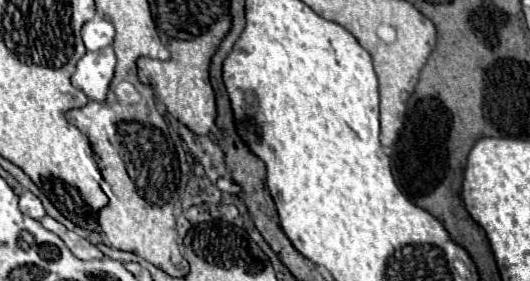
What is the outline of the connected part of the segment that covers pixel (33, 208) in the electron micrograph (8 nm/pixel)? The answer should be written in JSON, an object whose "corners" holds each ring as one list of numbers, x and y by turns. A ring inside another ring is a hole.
{"corners":[[24,189,24,193,20,195,20,211,32,219,42,219,46,213,44,213,44,207,40,203,40,199,36,195,32,195,30,191]]}

